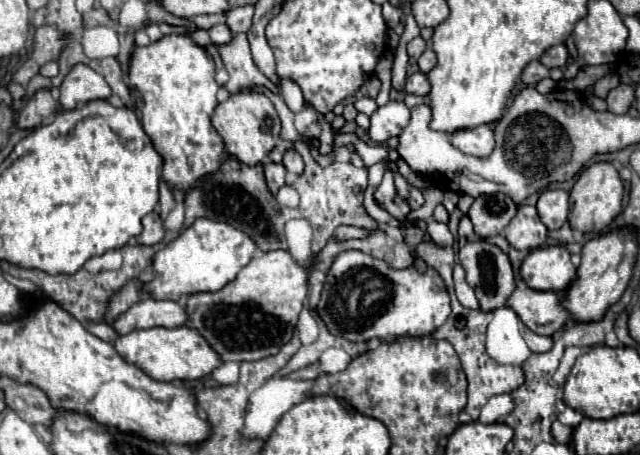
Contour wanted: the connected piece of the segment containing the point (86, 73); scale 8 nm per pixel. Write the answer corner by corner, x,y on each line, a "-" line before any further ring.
77,63
63,79
59,87
59,103
63,109
75,109
83,103
95,101
95,99
107,99
111,95
111,87
107,81
93,71
89,65

